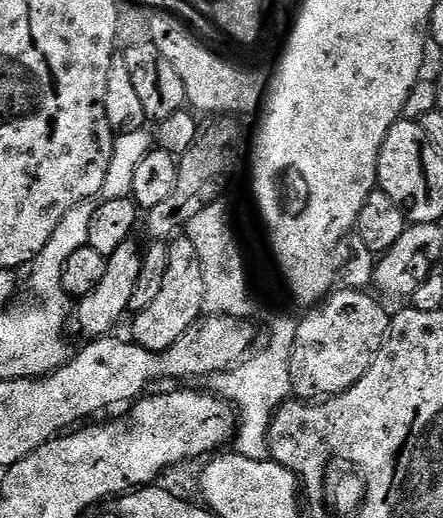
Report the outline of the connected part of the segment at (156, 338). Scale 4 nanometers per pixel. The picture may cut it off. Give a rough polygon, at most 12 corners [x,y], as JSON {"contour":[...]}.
{"contour":[[186,237],[168,247],[161,293],[131,318],[155,353],[204,313],[206,275]]}

